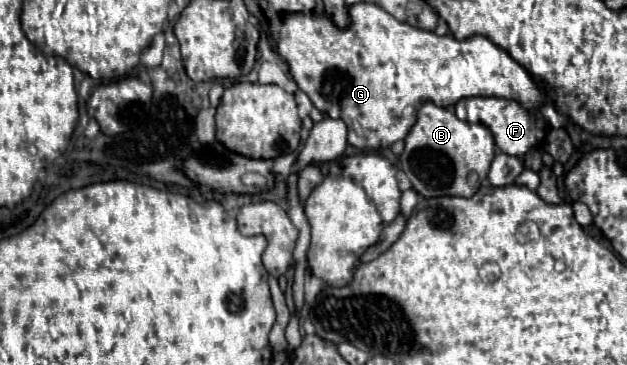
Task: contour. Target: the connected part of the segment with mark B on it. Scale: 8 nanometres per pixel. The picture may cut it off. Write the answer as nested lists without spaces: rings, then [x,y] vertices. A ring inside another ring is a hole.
[[[423,103],[417,113],[417,123],[411,127],[405,139],[401,167],[411,179],[413,189],[423,197],[471,197],[481,187],[481,181],[487,177],[495,151],[497,149],[493,135],[485,125],[461,121],[451,109],[437,107],[433,103]],[[469,173],[477,175],[475,187],[471,185]]]

